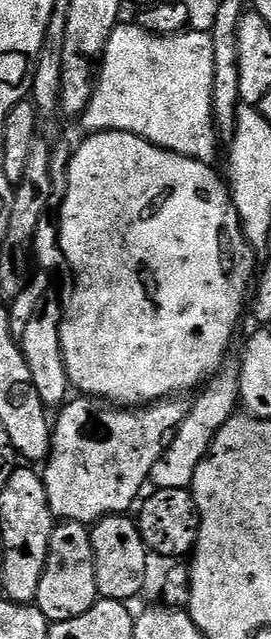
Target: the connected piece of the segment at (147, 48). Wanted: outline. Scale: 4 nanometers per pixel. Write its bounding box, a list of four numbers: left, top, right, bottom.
[81,23,221,162]

